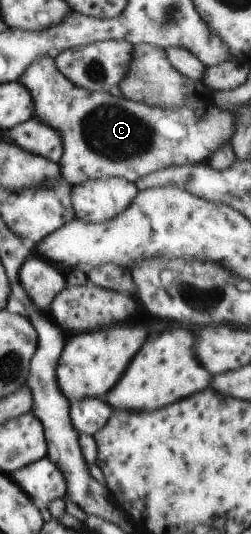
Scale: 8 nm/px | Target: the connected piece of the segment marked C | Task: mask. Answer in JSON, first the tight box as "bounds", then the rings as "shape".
{"bounds":[18,56,235,186],"shape":[[[51,56],[40,57],[28,65],[18,82],[30,93],[33,100],[33,118],[53,128],[61,138],[63,155],[59,162],[61,176],[72,186],[87,180],[122,177],[135,183],[150,172],[168,167],[195,165],[210,160],[220,147],[229,143],[235,133],[235,116],[230,111],[211,105],[204,110],[194,108],[165,109],[124,98],[118,92],[90,92],[76,86],[64,76]]]}

